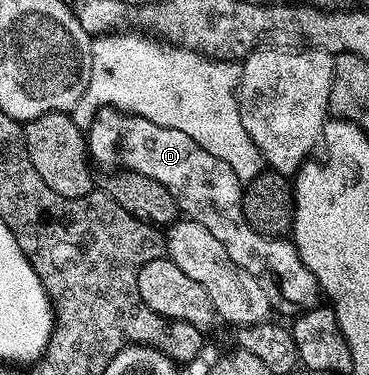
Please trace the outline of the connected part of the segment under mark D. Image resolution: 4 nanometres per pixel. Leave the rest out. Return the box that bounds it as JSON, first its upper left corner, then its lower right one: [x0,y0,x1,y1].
[88,106,319,311]

